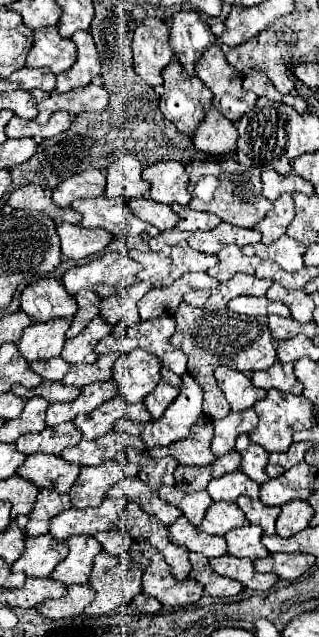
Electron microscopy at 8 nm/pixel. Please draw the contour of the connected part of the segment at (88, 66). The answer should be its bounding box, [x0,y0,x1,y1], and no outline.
[57,31,101,93]

